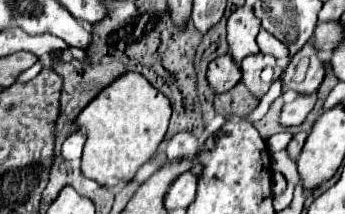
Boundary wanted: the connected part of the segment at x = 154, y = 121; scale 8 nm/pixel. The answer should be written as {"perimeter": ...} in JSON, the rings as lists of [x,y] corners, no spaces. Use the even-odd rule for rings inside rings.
{"perimeter":[[[126,72],[114,78],[86,108],[76,116],[74,124],[86,134],[82,154],[82,174],[102,186],[112,188],[120,178],[132,180],[138,168],[158,150],[170,122],[170,102],[142,74]]]}

